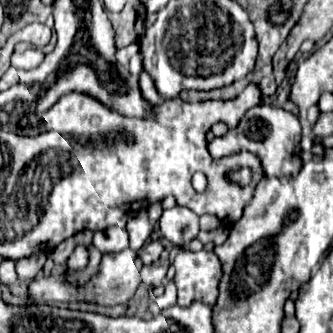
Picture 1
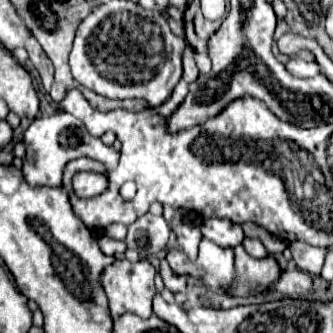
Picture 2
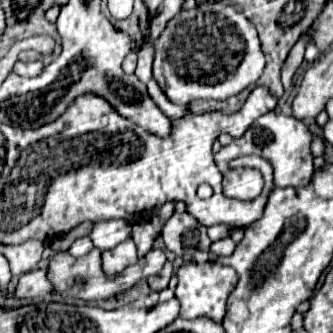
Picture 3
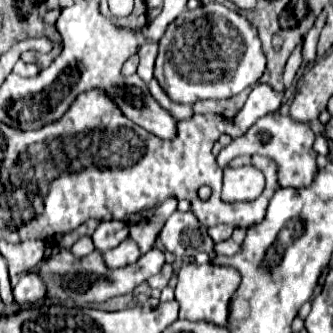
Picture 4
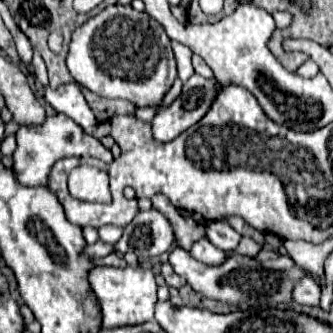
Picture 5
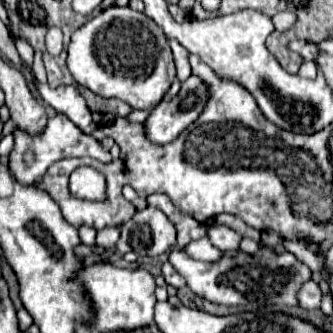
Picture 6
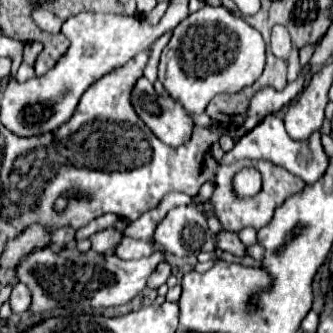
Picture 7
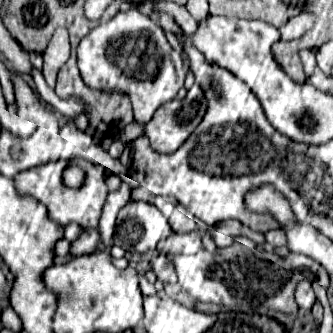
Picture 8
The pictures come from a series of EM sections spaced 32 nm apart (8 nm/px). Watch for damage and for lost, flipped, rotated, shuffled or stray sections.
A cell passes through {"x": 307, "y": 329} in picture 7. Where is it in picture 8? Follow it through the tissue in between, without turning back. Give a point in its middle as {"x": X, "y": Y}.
{"x": 10, "y": 321}

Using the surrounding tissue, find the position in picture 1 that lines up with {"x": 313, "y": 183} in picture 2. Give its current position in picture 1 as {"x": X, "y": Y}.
{"x": 24, "y": 192}

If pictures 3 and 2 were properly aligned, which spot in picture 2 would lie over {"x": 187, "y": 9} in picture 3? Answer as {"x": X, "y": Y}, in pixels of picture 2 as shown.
{"x": 145, "y": 9}

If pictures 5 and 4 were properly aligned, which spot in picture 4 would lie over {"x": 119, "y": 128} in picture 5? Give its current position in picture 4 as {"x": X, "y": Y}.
{"x": 213, "y": 128}

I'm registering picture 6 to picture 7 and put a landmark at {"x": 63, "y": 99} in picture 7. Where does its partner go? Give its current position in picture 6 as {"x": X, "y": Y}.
{"x": 269, "y": 99}

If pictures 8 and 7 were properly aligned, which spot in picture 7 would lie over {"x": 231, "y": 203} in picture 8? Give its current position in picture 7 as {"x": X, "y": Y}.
{"x": 111, "y": 198}

